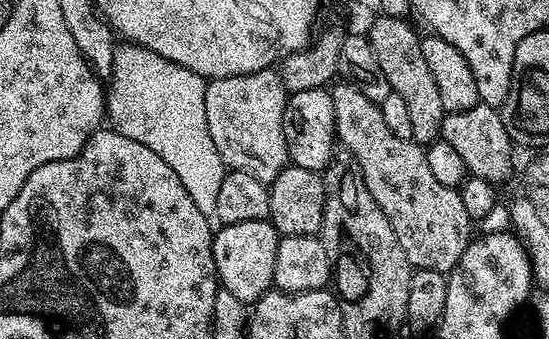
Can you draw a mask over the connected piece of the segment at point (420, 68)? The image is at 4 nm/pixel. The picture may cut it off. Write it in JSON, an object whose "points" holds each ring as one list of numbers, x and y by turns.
{"points":[[378,16,368,29,372,52,376,52,376,64,384,72,391,91,399,94,408,104,412,116,412,138,419,144,429,144,442,132,442,121,447,114,444,104,440,104,440,91,436,89,436,76,428,69,422,51,422,38,406,23,405,17,388,18]]}

